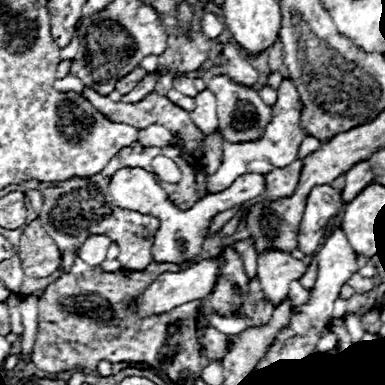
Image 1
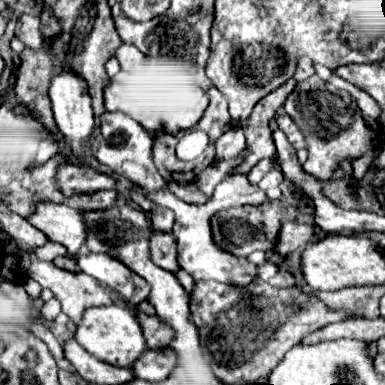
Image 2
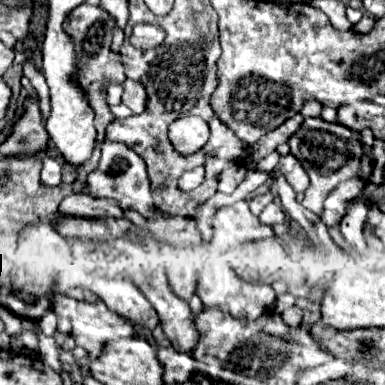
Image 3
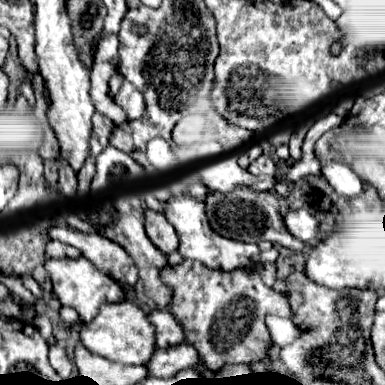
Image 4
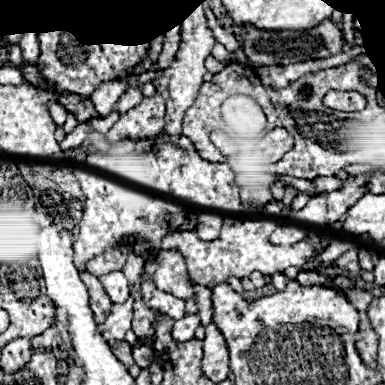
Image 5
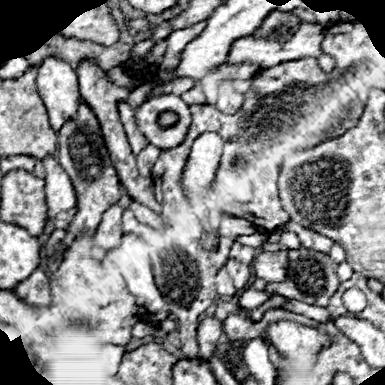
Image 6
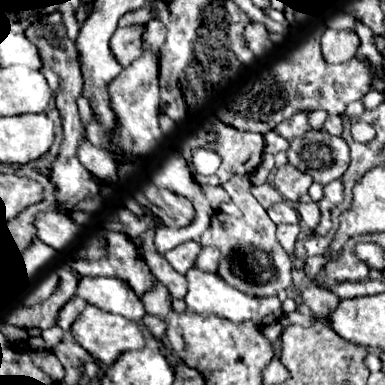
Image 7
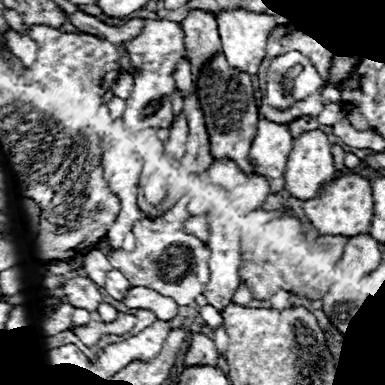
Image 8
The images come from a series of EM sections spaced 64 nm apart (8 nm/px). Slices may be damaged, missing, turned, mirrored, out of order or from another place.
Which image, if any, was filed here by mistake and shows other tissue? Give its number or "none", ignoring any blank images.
5

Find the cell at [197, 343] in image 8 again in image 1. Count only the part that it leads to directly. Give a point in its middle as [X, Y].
[243, 114]

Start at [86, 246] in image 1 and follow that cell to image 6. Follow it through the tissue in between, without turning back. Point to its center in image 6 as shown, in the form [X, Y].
[228, 101]

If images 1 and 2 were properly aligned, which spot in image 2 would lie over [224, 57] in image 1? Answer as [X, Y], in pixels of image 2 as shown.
[293, 226]

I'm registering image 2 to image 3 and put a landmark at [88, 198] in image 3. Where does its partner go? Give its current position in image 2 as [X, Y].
[87, 166]

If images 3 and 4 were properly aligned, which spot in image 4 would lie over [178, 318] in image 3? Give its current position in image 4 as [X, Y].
[159, 279]

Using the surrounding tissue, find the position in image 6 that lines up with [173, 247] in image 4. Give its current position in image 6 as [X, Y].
[103, 248]

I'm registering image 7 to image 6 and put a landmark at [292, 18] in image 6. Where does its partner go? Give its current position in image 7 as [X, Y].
[123, 32]

